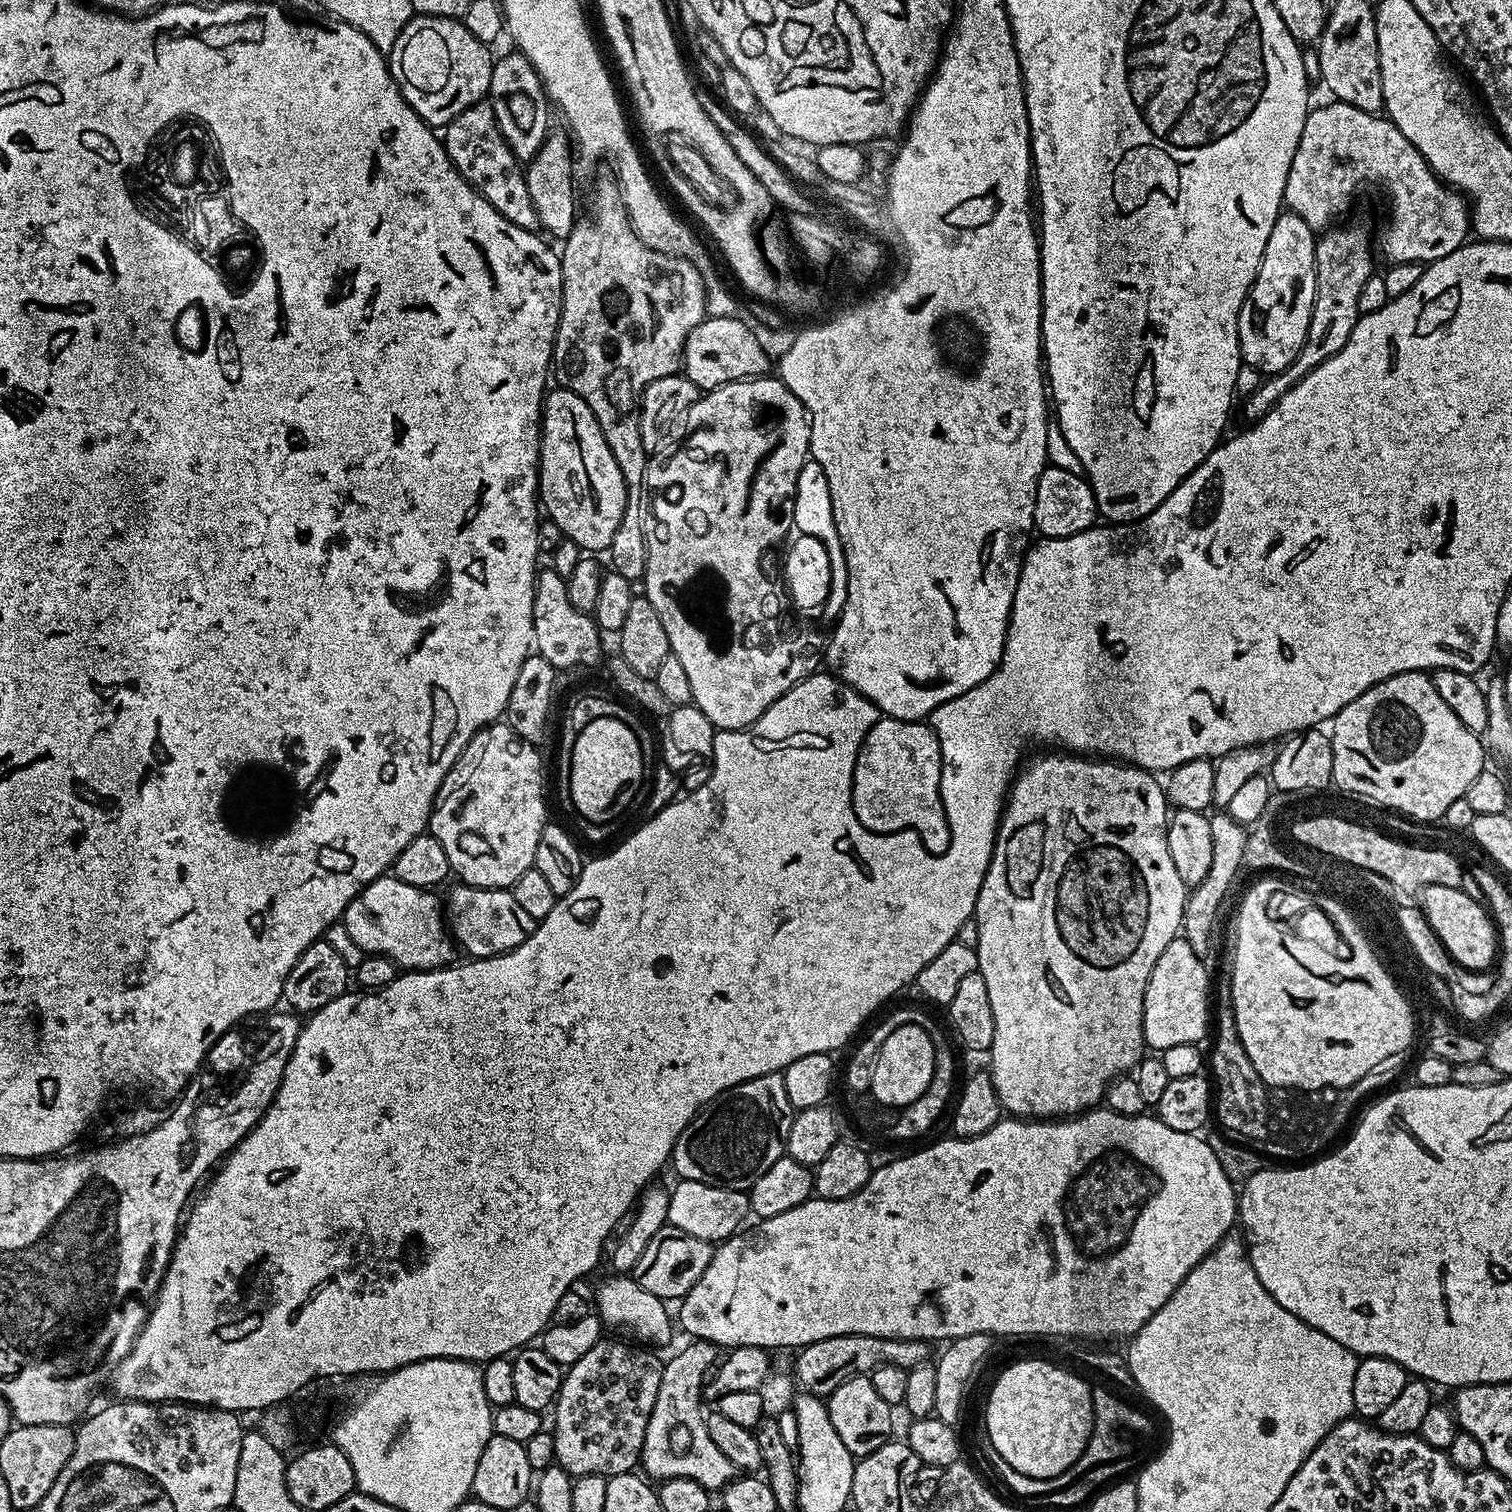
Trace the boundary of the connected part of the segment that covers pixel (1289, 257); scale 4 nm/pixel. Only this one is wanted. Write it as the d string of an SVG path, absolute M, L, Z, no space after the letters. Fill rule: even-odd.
M1281 211L1266 244L1259 274L1239 312L1238 338L1241 361L1261 372L1261 375L1269 376L1289 368L1295 362L1295 358L1301 352L1307 339L1317 286L1315 250L1316 234L1306 220L1297 212Z

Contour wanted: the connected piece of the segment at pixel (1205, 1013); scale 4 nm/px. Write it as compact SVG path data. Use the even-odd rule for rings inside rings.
M1179 936L1170 942L1170 946L1166 946L1166 950L1162 950L1162 954L1159 955L1158 960L1154 962L1154 970L1150 972L1149 981L1146 982L1146 988L1144 994L1144 1021L1142 1022L1142 1030L1144 1031L1145 1045L1147 1045L1147 1047L1151 1049L1153 1053L1159 1054L1161 1052L1165 1052L1166 1050L1170 1050L1170 1046L1178 1046L1178 1045L1186 1045L1186 1044L1199 1045L1201 1043L1200 1039L1203 1038L1207 1030L1209 1033L1210 999L1212 993L1210 994L1210 980L1208 978L1208 972L1205 966L1202 964L1201 960L1203 959L1198 955L1196 949L1191 946L1187 946L1185 939Z

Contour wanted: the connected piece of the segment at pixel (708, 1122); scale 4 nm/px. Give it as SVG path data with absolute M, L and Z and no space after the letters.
M784 1072L750 1078L738 1086L727 1088L696 1113L682 1134L678 1134L678 1142L672 1148L670 1168L677 1172L681 1181L706 1183L712 1187L732 1188L747 1193L752 1184L758 1182L758 1178L785 1155L784 1143L790 1134L793 1115L794 1107L787 1098Z

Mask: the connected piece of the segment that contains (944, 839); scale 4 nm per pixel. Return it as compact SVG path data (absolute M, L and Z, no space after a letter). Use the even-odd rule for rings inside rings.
M881 715L866 734L854 762L852 779L852 809L871 832L891 834L894 832L913 832L918 834L922 846L930 854L946 854L952 841L952 826L946 811L946 800L940 797L940 779L945 779L942 770L940 738L927 723L918 720L899 720L893 716Z

